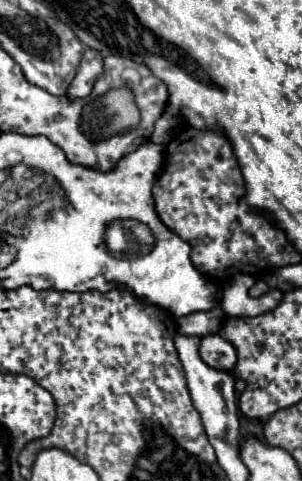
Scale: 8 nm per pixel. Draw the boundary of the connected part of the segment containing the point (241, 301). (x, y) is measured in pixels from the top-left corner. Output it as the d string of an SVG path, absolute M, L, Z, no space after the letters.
M236 274L223 289L221 307L227 317L255 317L273 310L284 297L280 289L272 289L266 295L252 299L249 289L255 279L246 274Z

